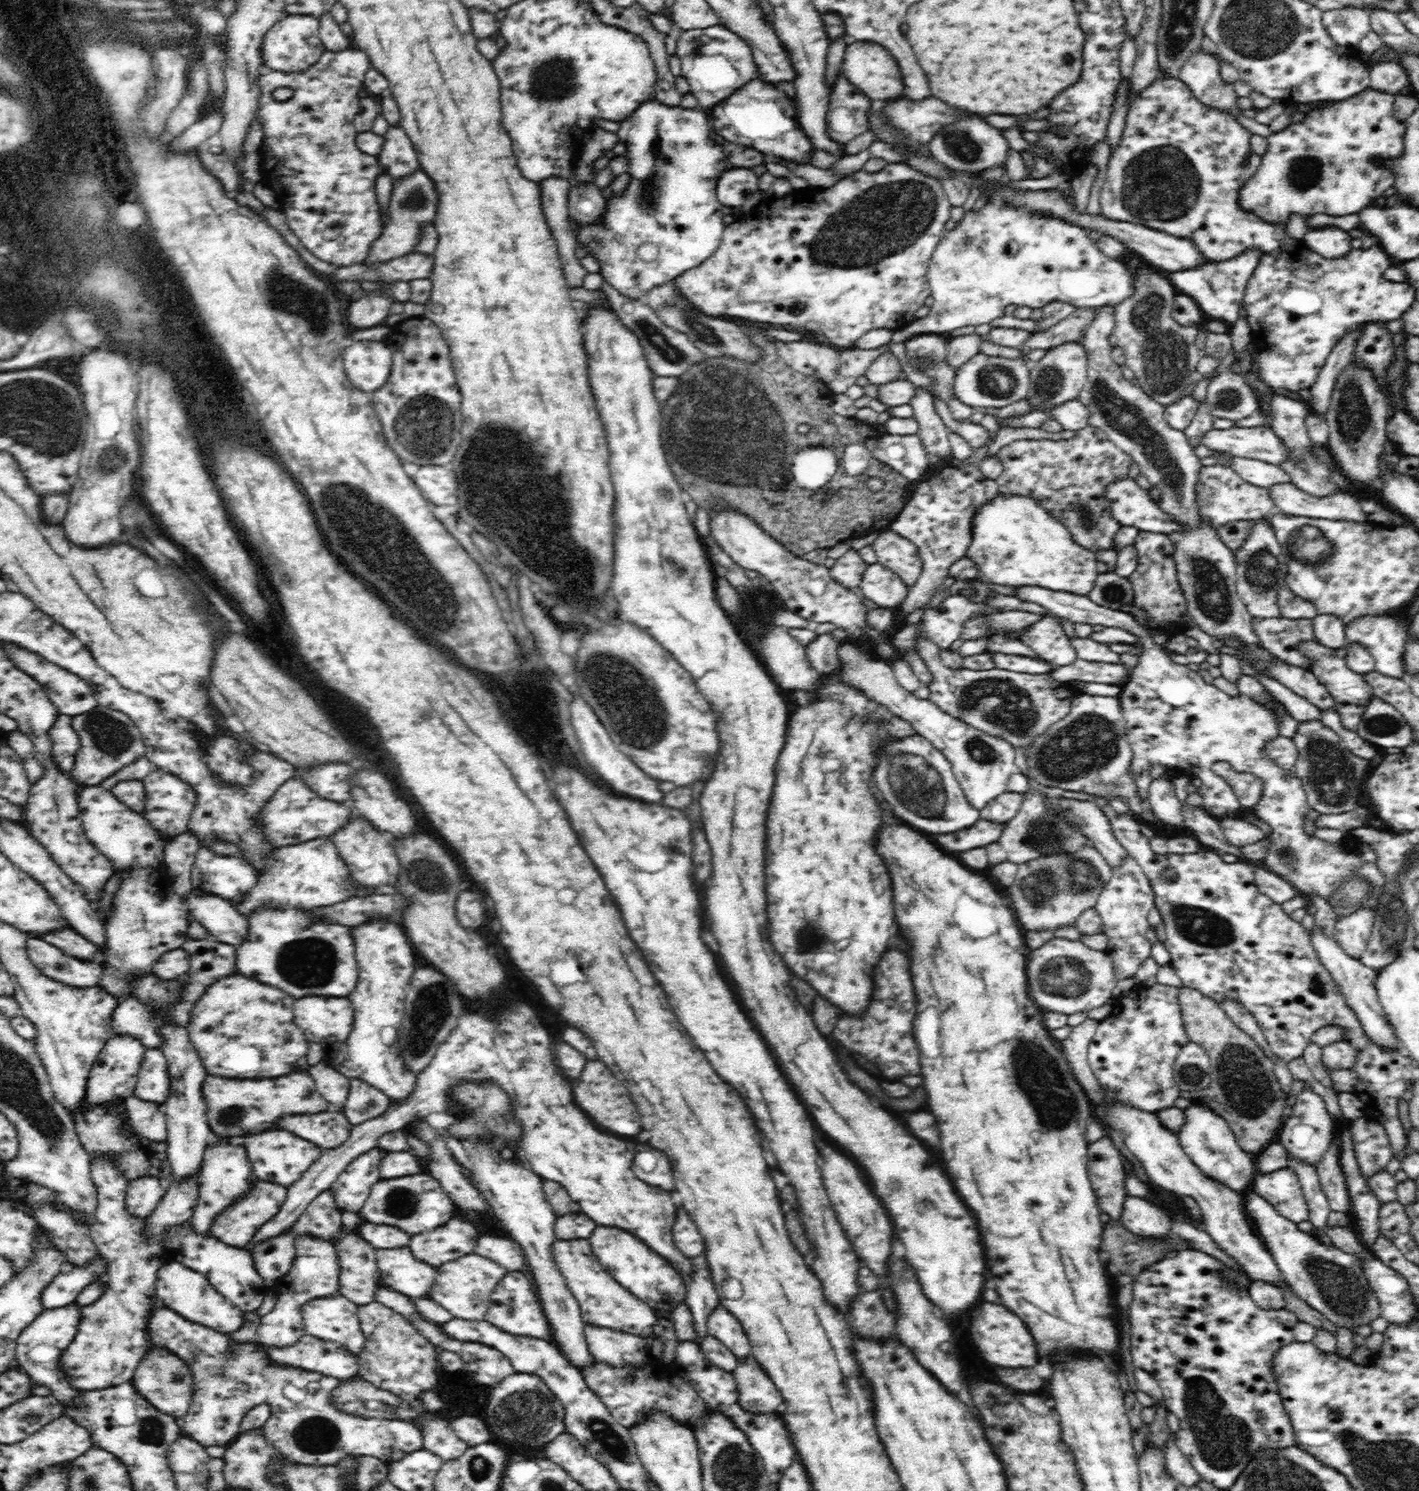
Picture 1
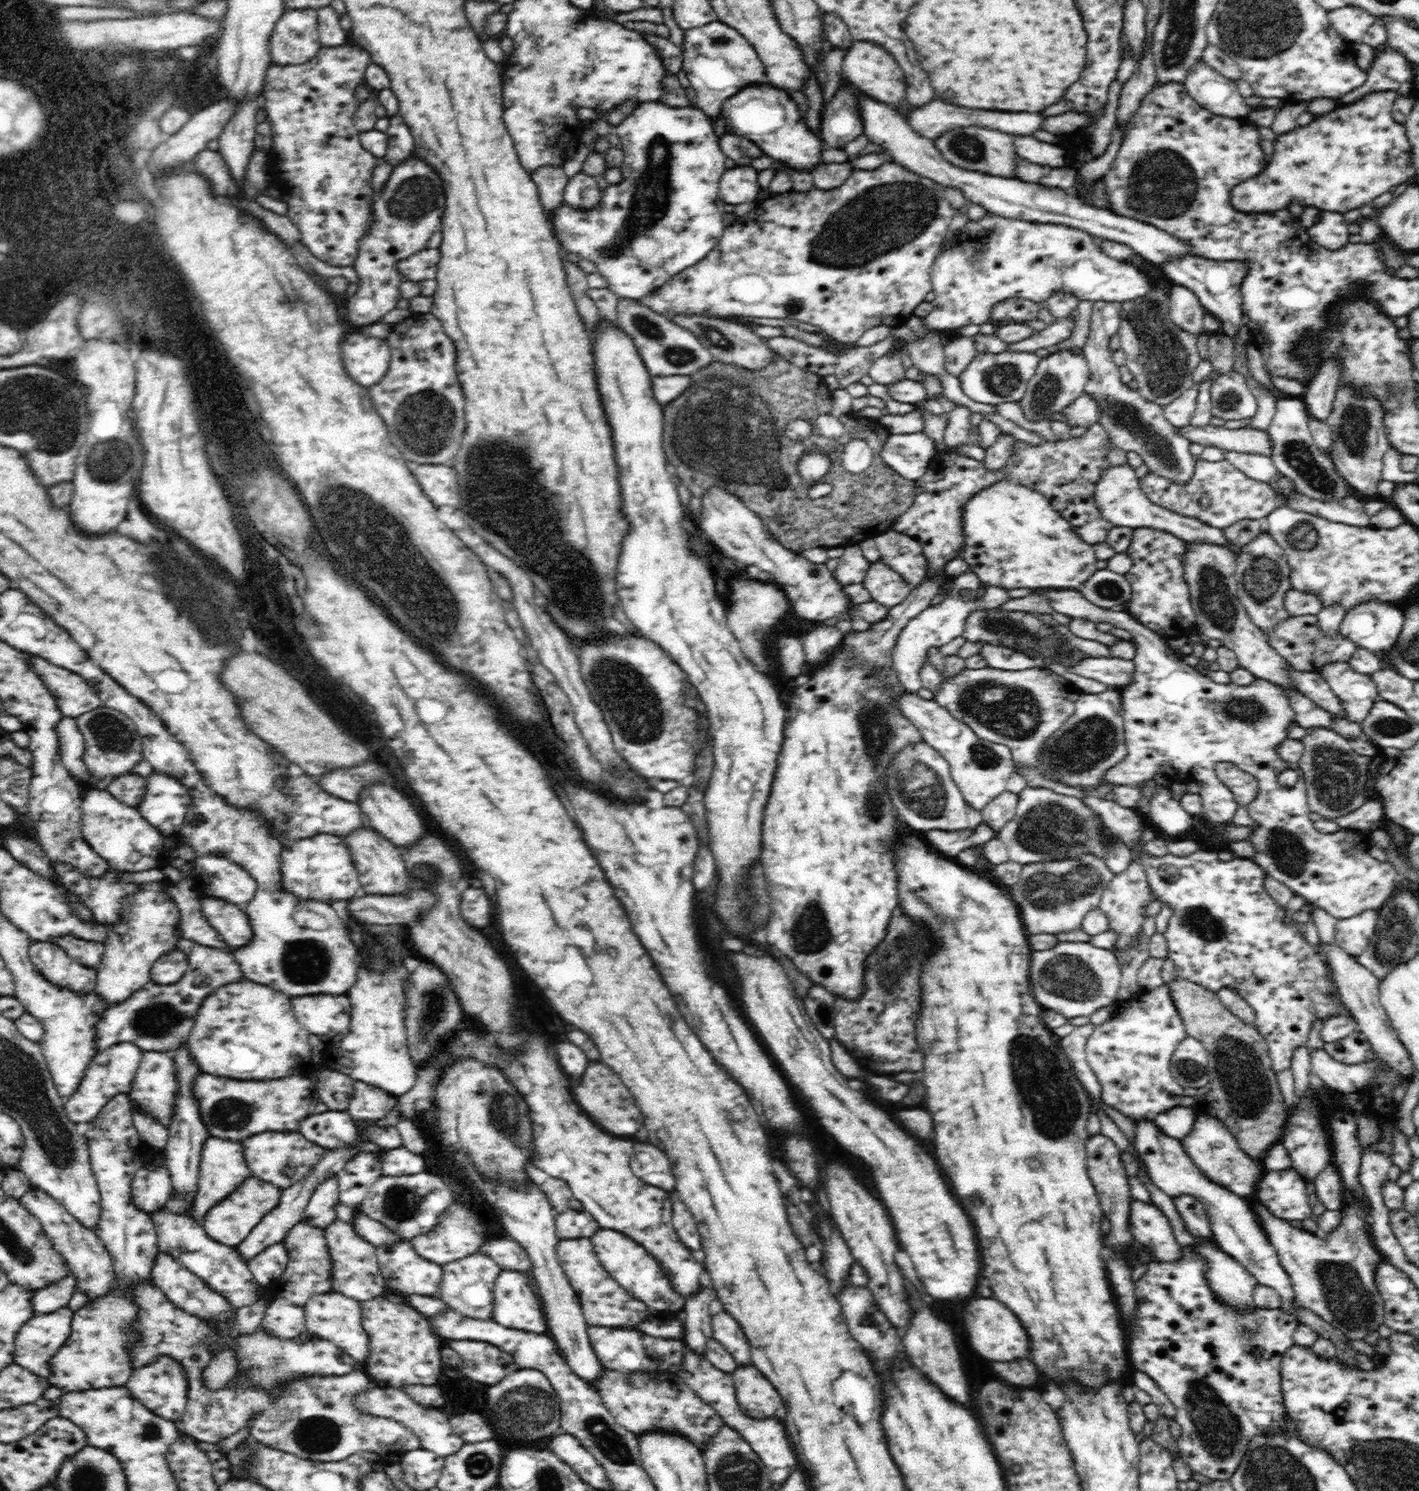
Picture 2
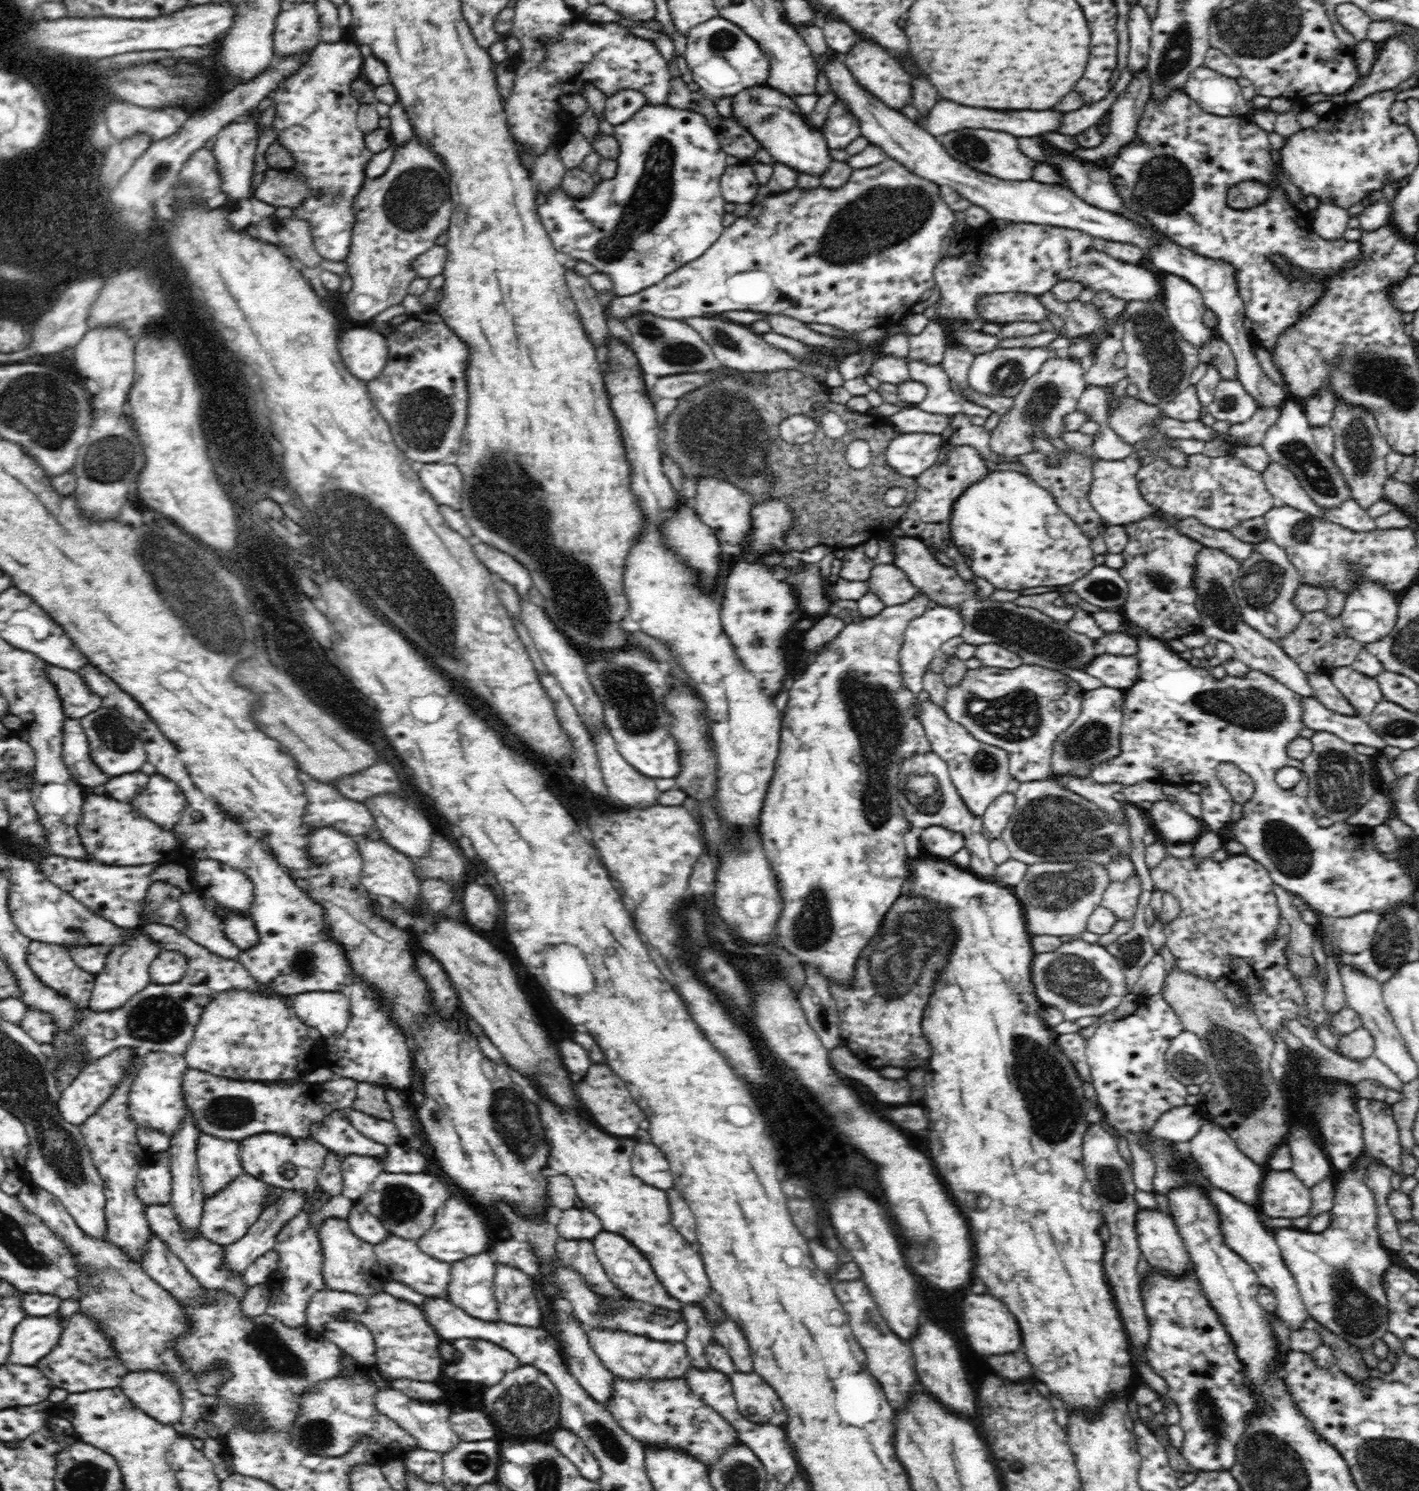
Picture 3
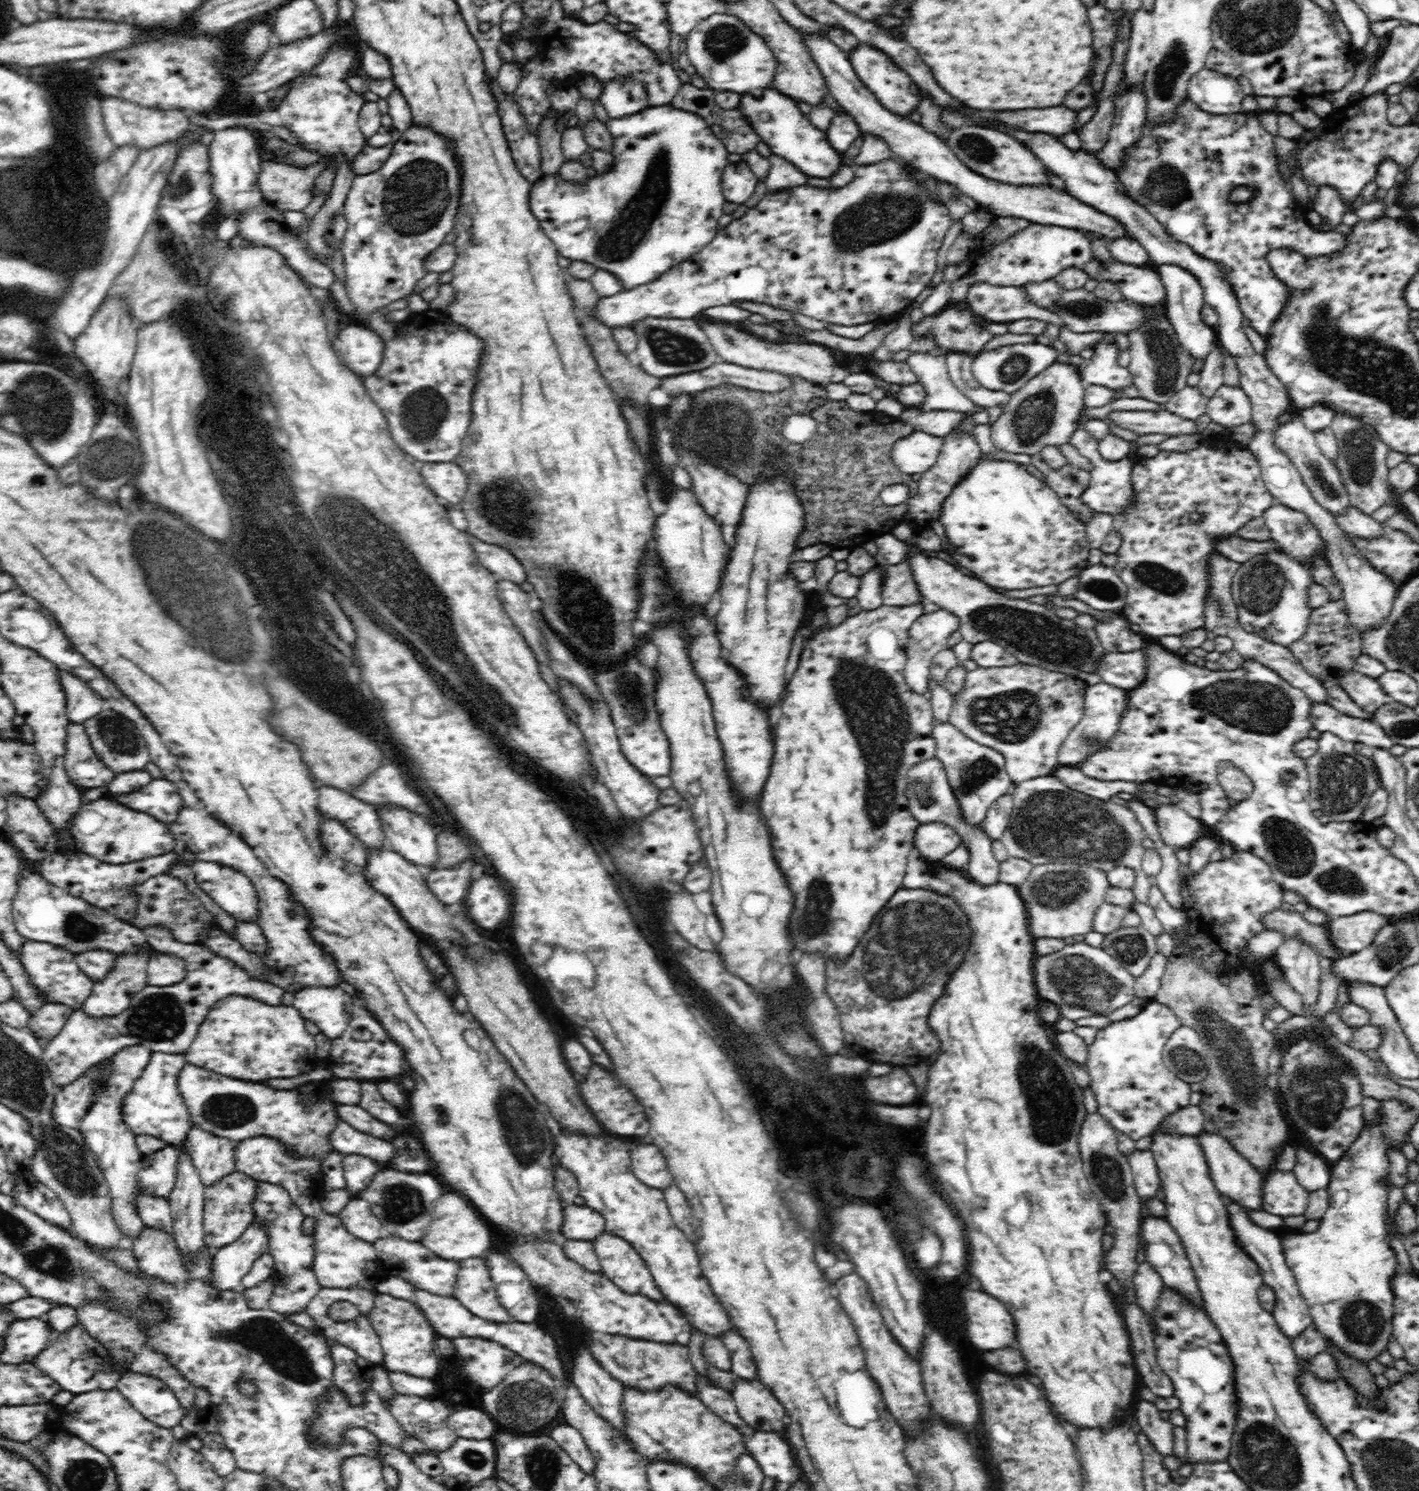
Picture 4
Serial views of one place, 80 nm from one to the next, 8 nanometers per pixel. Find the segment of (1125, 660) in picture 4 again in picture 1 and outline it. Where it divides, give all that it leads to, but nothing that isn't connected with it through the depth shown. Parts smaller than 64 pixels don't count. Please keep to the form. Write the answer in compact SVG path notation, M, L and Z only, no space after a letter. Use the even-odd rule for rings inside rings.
M1077 658L1068 666L1061 666L1049 673L1051 680L1056 682L1100 682L1100 684L1124 685L1130 676L1126 675L1124 665L1111 662L1090 662Z

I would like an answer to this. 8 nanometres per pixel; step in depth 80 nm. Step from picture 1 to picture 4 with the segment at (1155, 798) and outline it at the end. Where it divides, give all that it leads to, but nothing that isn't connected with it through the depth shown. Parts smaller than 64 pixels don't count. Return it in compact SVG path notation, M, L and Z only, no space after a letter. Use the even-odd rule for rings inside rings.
M1162 803L1154 809L1154 816L1160 837L1172 848L1174 854L1180 848L1188 849L1204 832L1204 824L1178 805Z

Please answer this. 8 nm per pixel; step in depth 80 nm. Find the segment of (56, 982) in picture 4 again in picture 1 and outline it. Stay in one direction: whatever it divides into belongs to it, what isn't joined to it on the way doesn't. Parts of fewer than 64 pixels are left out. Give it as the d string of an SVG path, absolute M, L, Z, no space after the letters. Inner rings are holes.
M30 937L26 944L29 960L52 980L63 982L75 988L97 986L105 976L99 962L84 961L66 955L57 946L50 945L36 937Z

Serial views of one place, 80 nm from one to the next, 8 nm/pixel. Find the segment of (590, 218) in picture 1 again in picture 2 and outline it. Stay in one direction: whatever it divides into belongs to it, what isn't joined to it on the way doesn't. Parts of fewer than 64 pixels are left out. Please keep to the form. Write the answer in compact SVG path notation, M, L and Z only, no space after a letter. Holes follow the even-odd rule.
M581 171L568 178L566 188L564 188L563 202L573 209L592 210L594 204L600 202L601 190L595 177Z

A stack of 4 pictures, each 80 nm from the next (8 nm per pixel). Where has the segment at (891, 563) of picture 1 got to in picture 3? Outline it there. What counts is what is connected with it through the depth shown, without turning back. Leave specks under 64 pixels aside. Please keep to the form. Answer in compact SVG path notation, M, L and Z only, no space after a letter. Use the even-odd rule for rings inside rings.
M892 534L884 537L889 538L893 544L893 564L906 573L906 577L920 593L926 594L928 599L940 606L960 609L965 626L961 632L964 643L977 647L996 643L1018 654L1026 665L1040 665L1057 671L1061 668L1084 670L1093 658L1104 652L1096 639L1075 633L1067 622L1058 622L1038 609L1014 605L1012 602L996 602L991 600L992 596L980 599L980 589L974 582L965 582L954 568L940 563L921 540Z

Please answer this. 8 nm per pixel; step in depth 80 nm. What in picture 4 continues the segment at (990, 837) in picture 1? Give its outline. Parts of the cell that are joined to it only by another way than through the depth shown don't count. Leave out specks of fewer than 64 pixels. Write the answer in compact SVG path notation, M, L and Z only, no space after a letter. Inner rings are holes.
M935 822L919 824L913 844L918 849L920 859L932 863L932 860L942 860L962 842L960 835L951 826Z

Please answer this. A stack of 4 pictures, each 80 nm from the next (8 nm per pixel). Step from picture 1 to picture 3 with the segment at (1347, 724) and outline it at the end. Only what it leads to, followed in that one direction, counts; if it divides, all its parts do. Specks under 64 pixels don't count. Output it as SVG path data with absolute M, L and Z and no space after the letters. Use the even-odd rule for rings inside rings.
M1341 666L1329 674L1334 686L1347 698L1356 714L1367 717L1374 707L1385 700L1374 677L1366 676L1351 666Z

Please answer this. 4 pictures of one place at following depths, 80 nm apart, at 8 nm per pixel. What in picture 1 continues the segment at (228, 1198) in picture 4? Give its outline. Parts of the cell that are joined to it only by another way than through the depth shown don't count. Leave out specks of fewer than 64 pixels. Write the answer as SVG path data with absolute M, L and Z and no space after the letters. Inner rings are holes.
M257 1179L252 1184L252 1188L250 1188L248 1194L244 1194L240 1201L237 1201L234 1205L231 1205L224 1212L220 1212L216 1216L216 1220L212 1222L209 1234L228 1246L242 1247L244 1249L246 1244L252 1240L254 1234L260 1230L260 1226L266 1224L270 1218L274 1218L278 1214L278 1211L286 1201L286 1192L287 1187L285 1186L272 1181Z

